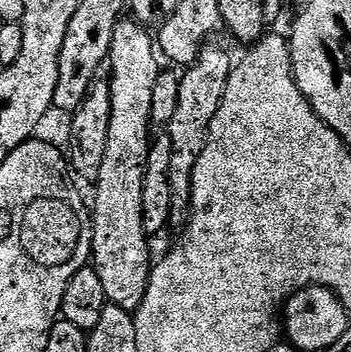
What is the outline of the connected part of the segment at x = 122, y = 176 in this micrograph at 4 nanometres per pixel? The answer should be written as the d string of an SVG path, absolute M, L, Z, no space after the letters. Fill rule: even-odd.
M123 20L118 23L114 39L112 40L112 48L110 49L110 57L108 59L108 70L111 74L108 75L110 84L110 91L112 92L112 120L108 120L108 144L104 147L104 164L100 164L100 176L93 183L94 186L94 206L92 202L92 217L94 219L94 235L92 236L92 248L94 249L92 255L92 265L96 276L100 276L100 280L104 284L104 296L107 303L112 306L119 306L128 311L135 311L138 305L142 302L144 292L148 288L148 280L150 279L150 272L152 269L152 257L150 258L150 242L151 239L144 232L144 216L142 215L142 201L144 200L144 172L148 164L148 152L150 151L150 144L152 141L152 123L150 117L152 116L152 92L156 89L156 76L160 69L160 54L156 49L155 39L152 37L151 31L143 26L140 22L133 20Z

